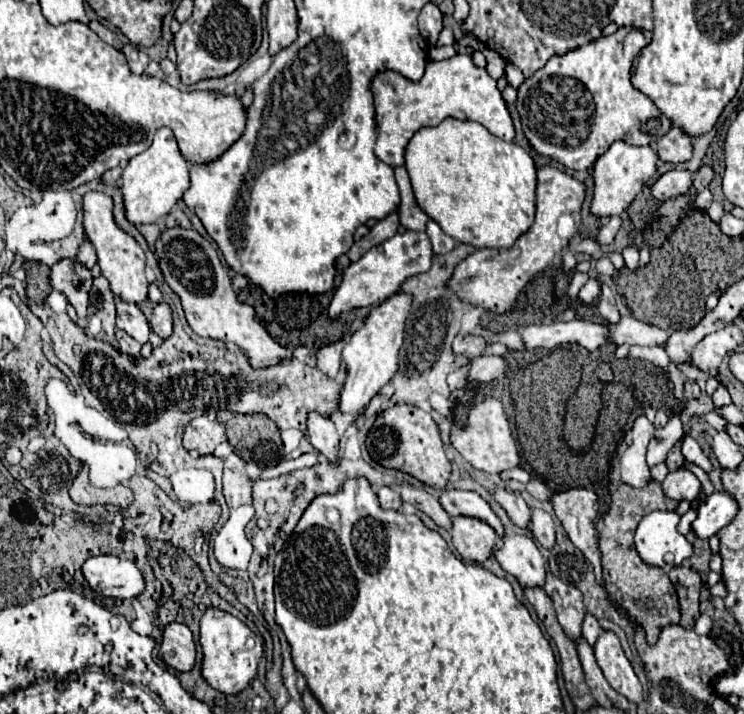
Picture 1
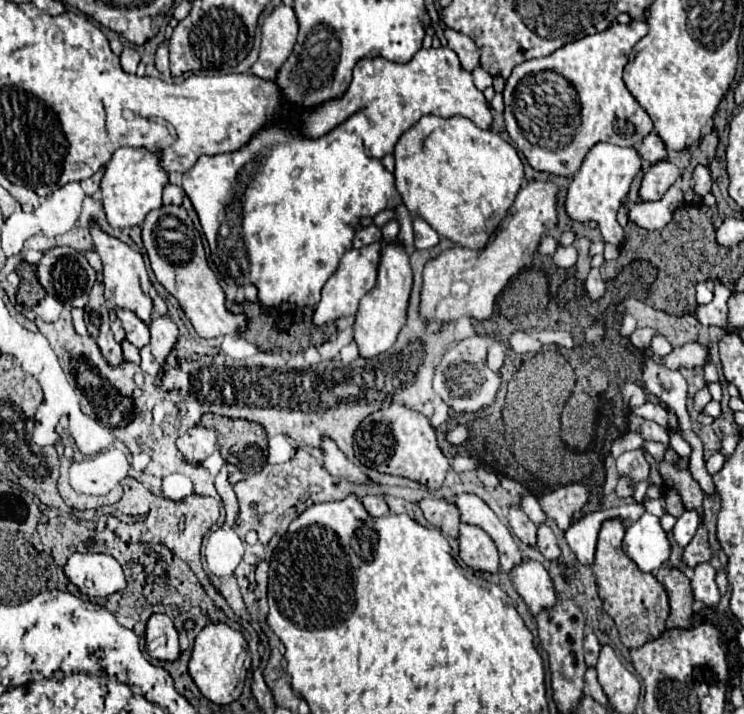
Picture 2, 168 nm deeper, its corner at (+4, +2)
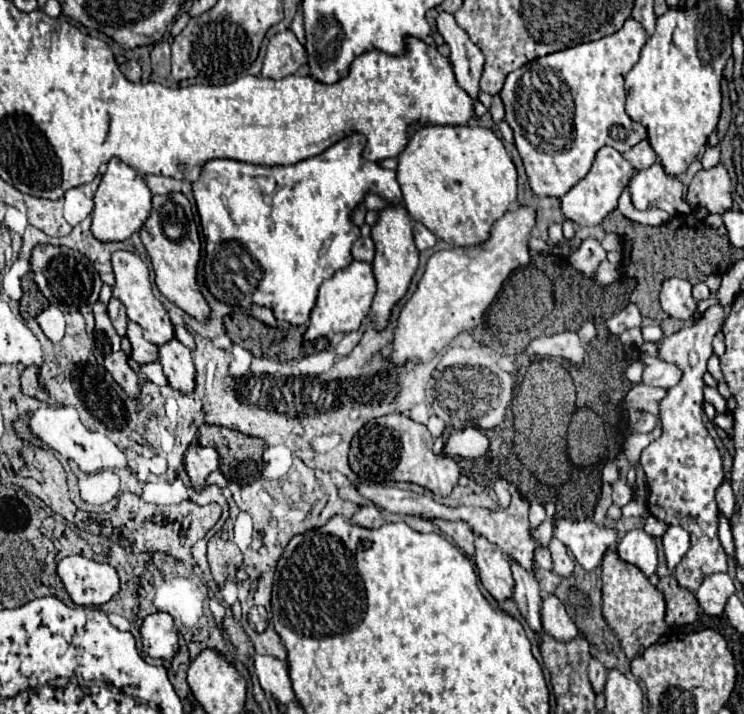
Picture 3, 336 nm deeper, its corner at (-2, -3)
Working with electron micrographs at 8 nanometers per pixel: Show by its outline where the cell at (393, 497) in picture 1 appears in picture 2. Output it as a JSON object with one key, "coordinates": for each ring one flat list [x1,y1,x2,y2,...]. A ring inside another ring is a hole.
{"coordinates":[[369,494,369,496,365,496,363,500,363,506,365,506,365,510,371,514,371,516,385,516,387,512,389,512,389,508,387,508,387,504,385,504,385,500,383,498,379,498,379,496,373,496,373,494]]}

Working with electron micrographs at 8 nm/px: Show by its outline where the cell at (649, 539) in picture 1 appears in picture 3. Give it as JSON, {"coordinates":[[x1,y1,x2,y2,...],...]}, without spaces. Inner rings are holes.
{"coordinates":[[645,529,629,531,617,545,617,553,623,561,637,565,647,577,657,571,657,541]]}

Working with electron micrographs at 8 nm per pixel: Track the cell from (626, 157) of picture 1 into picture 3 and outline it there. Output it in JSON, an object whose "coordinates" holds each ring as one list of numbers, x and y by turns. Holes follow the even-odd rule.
{"coordinates":[[601,147,587,177,581,179,569,193,565,193,565,197,561,197,563,215,581,227,599,225,611,211,617,209,617,199,627,189,633,173,635,169,619,151,615,151,613,147]]}

